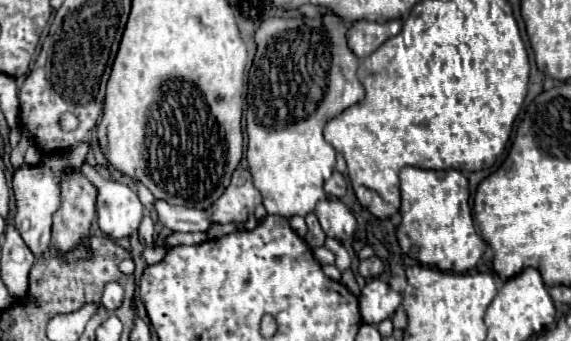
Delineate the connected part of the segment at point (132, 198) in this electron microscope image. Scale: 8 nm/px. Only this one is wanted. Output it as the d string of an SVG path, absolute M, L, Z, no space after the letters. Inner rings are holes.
M87 163L83 175L97 187L99 229L111 239L129 237L133 231L137 231L143 217L143 205L139 203L137 193L125 183L103 179L95 167L89 167Z

